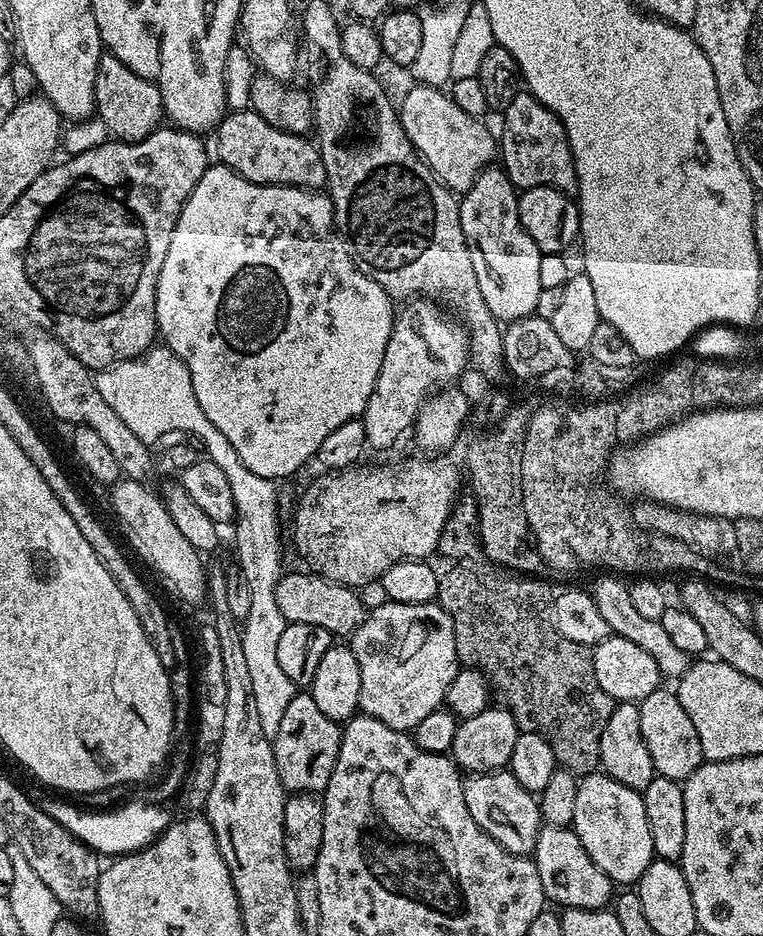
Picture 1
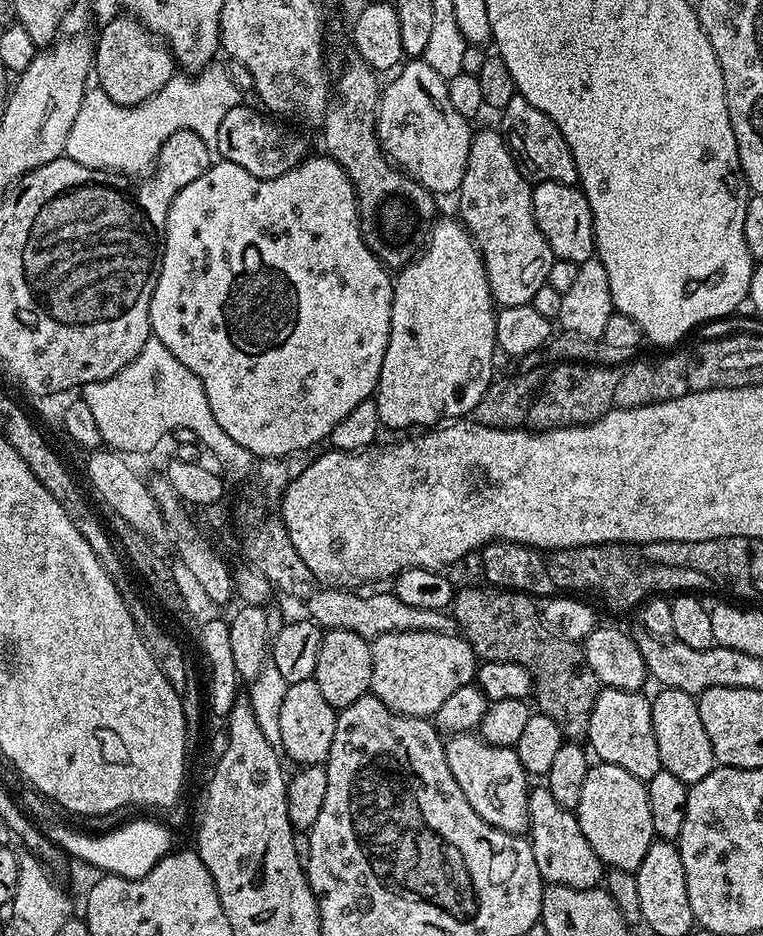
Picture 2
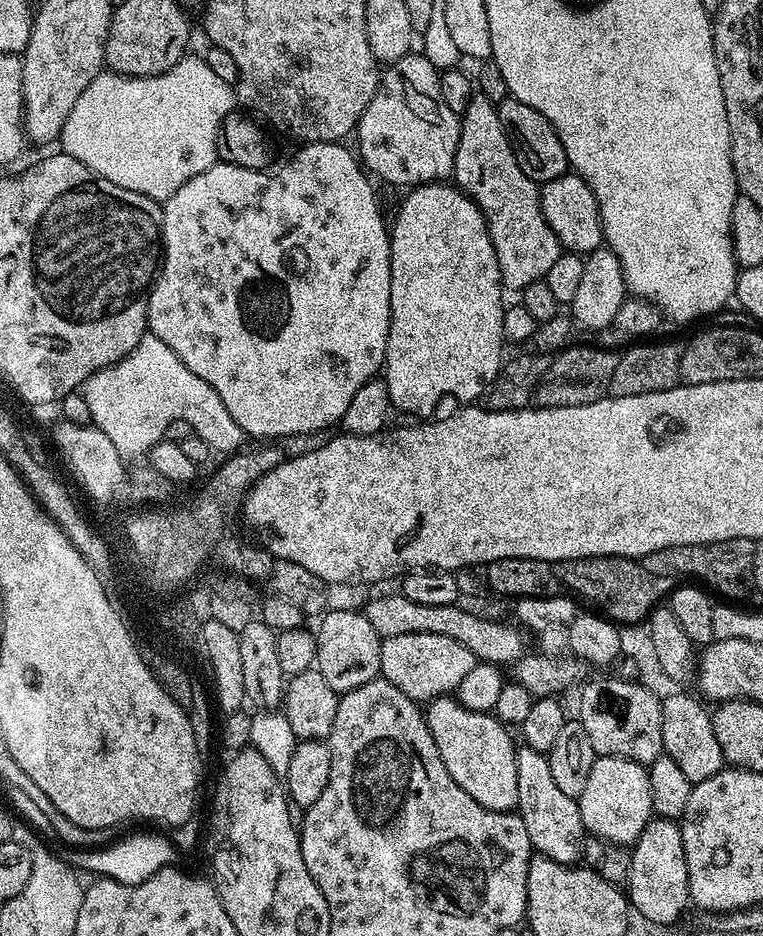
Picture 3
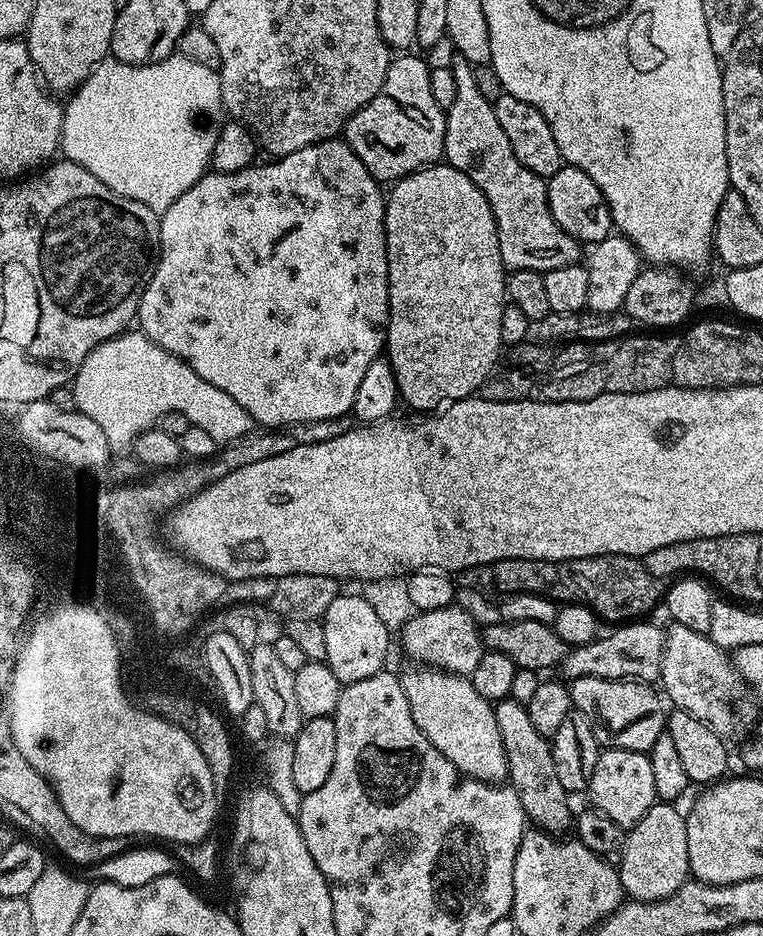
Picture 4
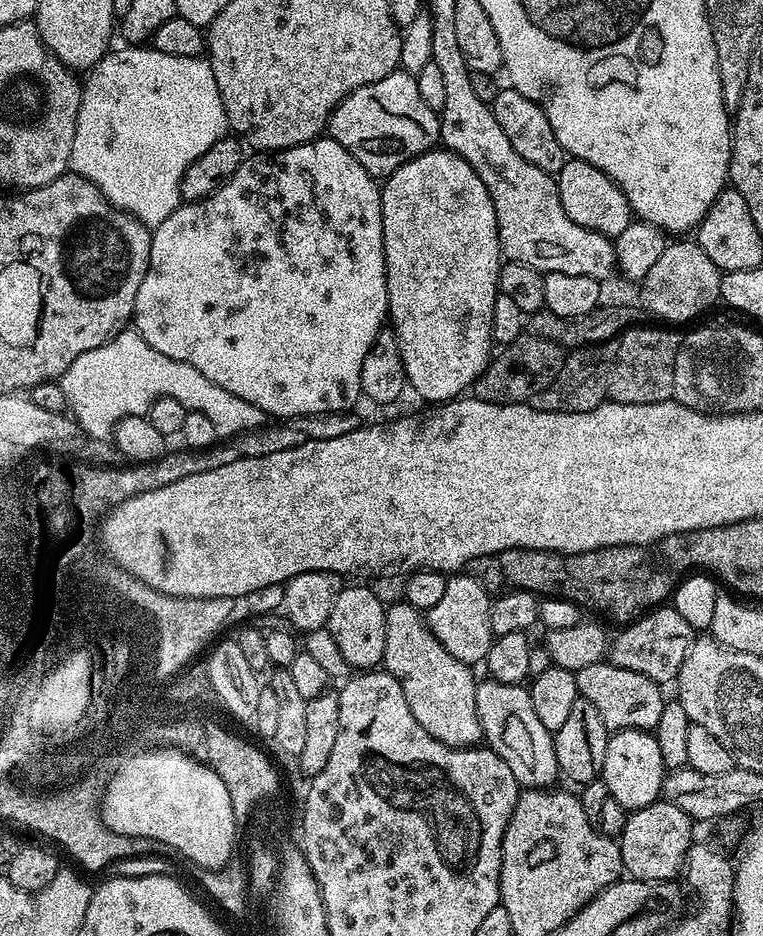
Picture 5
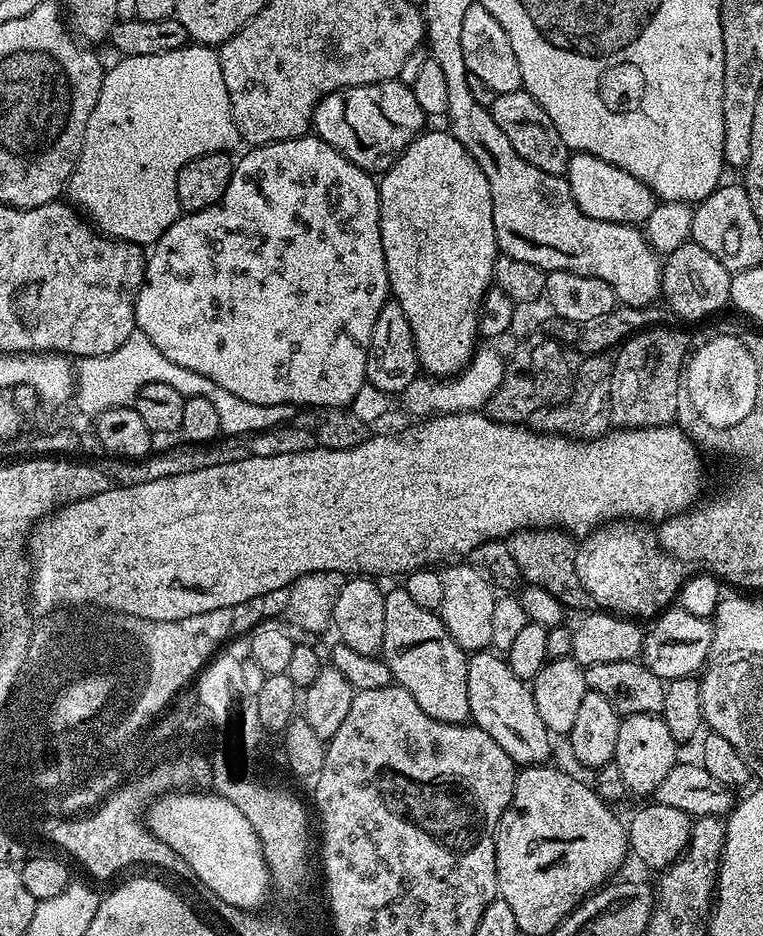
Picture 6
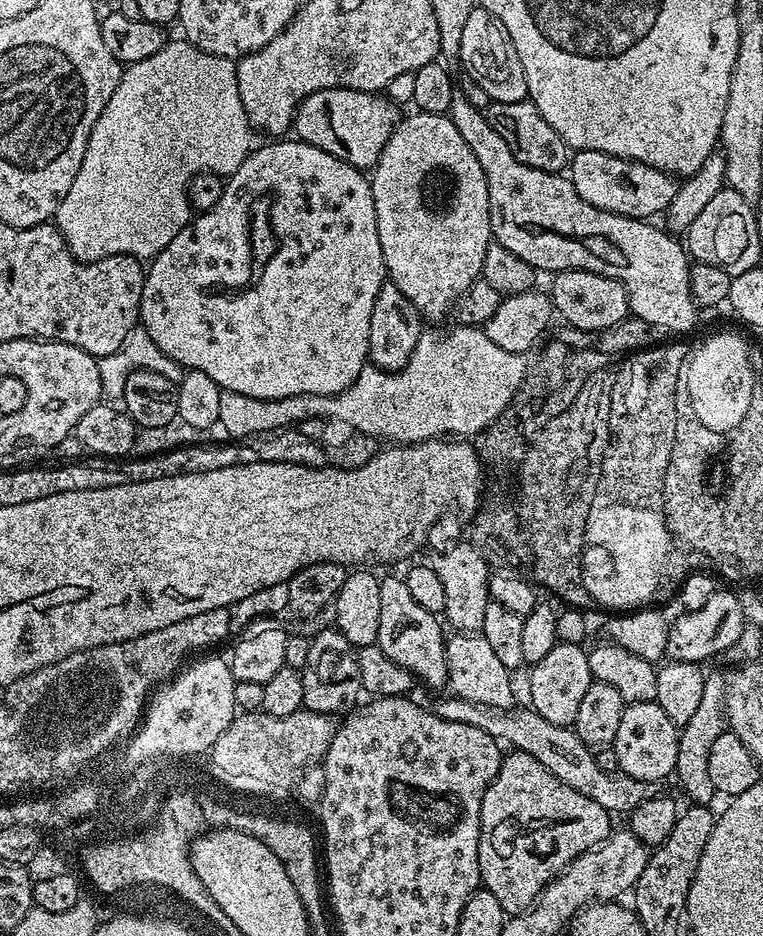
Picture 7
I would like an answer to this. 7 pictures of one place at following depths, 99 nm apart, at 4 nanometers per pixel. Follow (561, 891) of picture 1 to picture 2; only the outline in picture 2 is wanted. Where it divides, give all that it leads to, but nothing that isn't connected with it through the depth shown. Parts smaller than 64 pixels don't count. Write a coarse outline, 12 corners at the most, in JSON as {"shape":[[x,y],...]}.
{"shape":[[528,794],[530,839],[549,885],[595,888],[606,865],[575,811]]}

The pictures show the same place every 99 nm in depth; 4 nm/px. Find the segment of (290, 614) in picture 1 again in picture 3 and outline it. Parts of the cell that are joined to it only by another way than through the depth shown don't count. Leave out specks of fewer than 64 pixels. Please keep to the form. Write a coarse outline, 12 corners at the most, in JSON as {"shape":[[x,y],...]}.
{"shape":[[396,594],[362,611],[381,638],[442,634],[477,661],[516,664],[526,654],[515,623],[459,603],[426,606]]}

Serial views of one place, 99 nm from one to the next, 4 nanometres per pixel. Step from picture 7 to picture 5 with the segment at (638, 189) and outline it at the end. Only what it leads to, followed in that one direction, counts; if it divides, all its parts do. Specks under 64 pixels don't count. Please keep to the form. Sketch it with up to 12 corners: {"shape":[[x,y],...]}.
{"shape":[[565,159],[566,218],[615,238],[633,222],[626,194],[590,162]]}

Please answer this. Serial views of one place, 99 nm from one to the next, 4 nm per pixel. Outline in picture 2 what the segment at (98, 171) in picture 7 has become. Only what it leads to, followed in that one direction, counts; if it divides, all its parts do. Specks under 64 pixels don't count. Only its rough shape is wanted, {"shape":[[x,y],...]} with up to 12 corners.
{"shape":[[227,71],[177,74],[141,104],[89,87],[64,156],[151,166],[170,134],[218,146],[242,93]]}

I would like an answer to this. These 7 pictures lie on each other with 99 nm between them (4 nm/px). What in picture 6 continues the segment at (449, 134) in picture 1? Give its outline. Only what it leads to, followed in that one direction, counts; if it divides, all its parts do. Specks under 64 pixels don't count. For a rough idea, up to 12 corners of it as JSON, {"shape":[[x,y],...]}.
{"shape":[[398,78],[332,92],[315,135],[387,172],[426,117]]}

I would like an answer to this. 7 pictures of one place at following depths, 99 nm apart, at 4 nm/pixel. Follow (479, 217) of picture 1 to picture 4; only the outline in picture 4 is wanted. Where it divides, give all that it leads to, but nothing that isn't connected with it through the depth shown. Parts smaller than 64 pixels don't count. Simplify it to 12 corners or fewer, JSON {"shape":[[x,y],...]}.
{"shape":[[450,67],[443,159],[486,194],[505,269],[546,273],[582,245],[554,222],[482,98]]}

